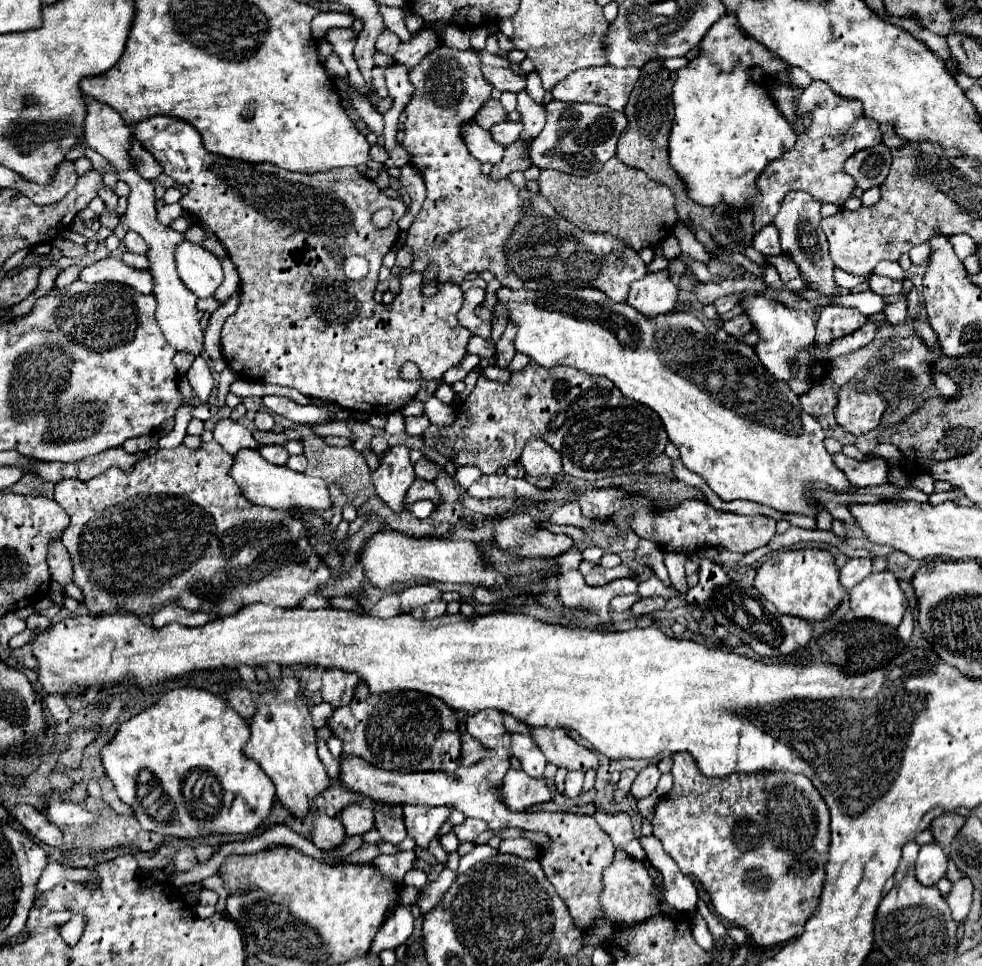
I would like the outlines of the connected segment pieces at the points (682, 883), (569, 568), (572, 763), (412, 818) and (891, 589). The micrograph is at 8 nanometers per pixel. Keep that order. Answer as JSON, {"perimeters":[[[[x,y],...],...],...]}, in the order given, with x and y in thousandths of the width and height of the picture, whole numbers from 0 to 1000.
{"perimeters":[[[[653,865],[651,872],[659,884],[659,890],[675,905],[677,932],[696,946],[706,944],[710,936],[710,919],[706,911],[691,903],[689,894],[681,884],[677,884],[672,870],[667,865]]],[[[579,569],[569,576],[569,613],[575,629],[602,629],[610,636],[614,646],[622,646],[620,623],[628,615],[647,615],[651,609],[651,600],[647,598],[630,598],[622,605],[604,609],[598,607],[594,594],[590,592],[592,573]]],[[[539,752],[543,768],[555,781],[559,789],[575,797],[600,797],[608,795],[608,783],[598,776],[596,772],[588,770],[573,754],[553,754],[553,752]]],[[[410,832],[410,849],[414,865],[425,872],[425,876],[435,878],[435,874],[445,865],[447,855],[457,847],[459,836],[435,836]]],[[[899,590],[869,607],[865,615],[865,627],[873,640],[889,640],[897,646],[915,648],[920,634],[924,631],[924,621],[911,594]]]]}

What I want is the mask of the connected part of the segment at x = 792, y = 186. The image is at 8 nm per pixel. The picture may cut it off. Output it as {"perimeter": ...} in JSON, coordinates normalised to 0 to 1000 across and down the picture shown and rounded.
{"perimeter":[[[826,85],[820,91],[820,95],[816,97],[816,116],[828,118],[826,130],[812,143],[810,151],[803,157],[799,157],[799,161],[795,161],[795,166],[787,166],[787,170],[783,170],[783,174],[779,174],[779,178],[771,184],[771,195],[775,201],[771,207],[767,228],[771,240],[787,230],[795,213],[795,207],[803,197],[818,197],[830,203],[834,209],[858,213],[871,197],[869,186],[865,186],[865,182],[858,176],[860,166],[873,155],[897,149],[895,126],[883,122],[873,104],[852,99],[838,85]]]}

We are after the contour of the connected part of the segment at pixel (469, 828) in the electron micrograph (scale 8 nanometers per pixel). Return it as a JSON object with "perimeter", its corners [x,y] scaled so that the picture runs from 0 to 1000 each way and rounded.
{"perimeter":[[[474,847],[471,853],[461,855],[461,863],[465,865],[467,872],[484,872],[484,867],[494,859],[498,859],[498,855],[492,849],[480,849],[480,847]]]}

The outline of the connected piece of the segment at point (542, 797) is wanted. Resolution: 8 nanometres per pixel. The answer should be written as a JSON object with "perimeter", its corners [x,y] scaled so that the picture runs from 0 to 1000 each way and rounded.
{"perimeter":[[[518,797],[512,812],[514,832],[522,839],[537,839],[547,830],[561,828],[561,820],[553,807],[545,807],[533,797]]]}

